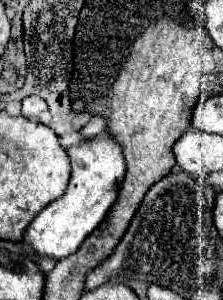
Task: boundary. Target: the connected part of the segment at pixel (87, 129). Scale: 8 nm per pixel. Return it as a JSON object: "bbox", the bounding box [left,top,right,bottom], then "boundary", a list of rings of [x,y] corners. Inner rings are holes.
{"bbox":[82,116,108,138],"boundary":[[[92,116],[90,122],[82,128],[82,138],[88,136],[98,136],[108,128],[108,120],[104,120],[104,116]]]}

